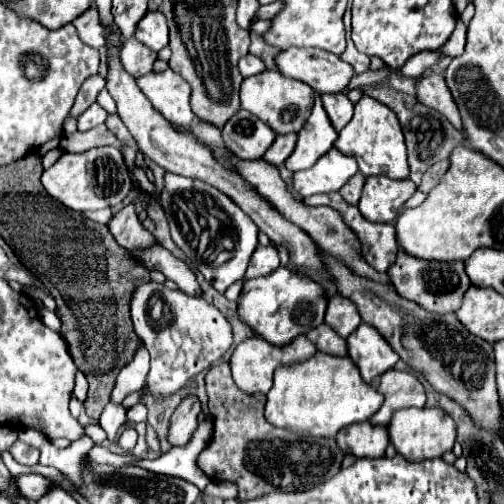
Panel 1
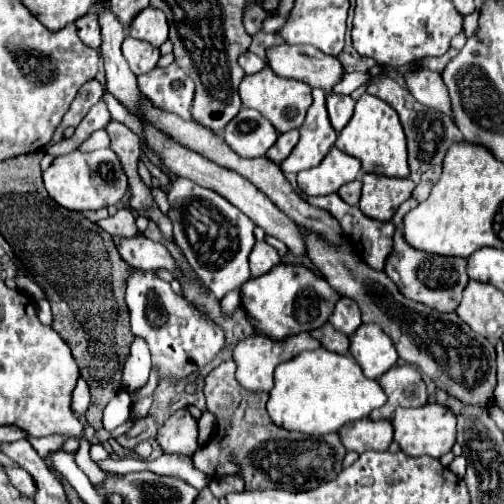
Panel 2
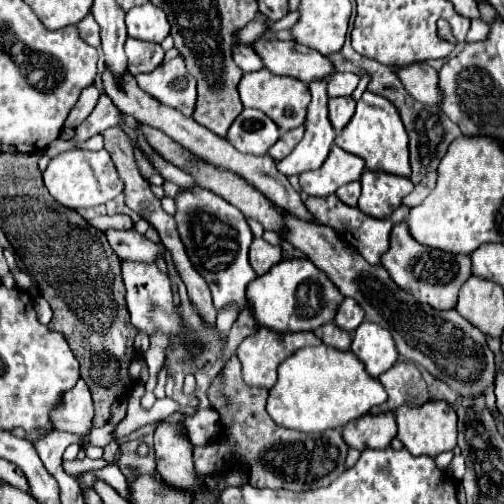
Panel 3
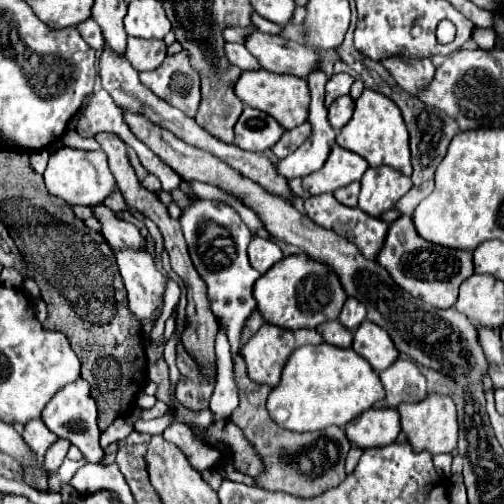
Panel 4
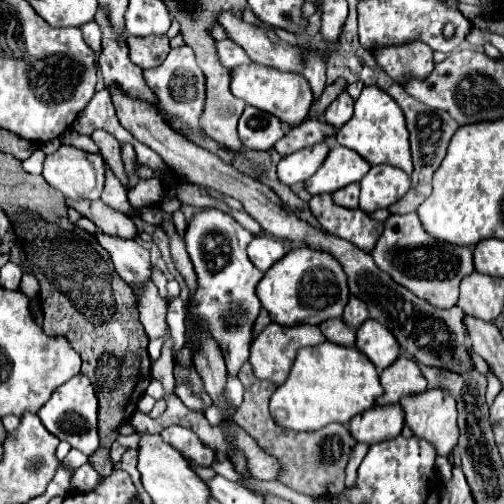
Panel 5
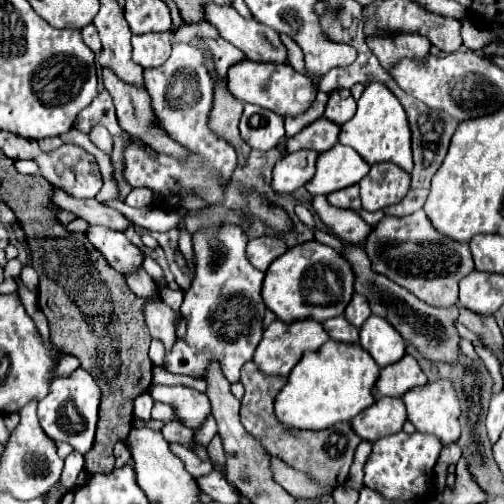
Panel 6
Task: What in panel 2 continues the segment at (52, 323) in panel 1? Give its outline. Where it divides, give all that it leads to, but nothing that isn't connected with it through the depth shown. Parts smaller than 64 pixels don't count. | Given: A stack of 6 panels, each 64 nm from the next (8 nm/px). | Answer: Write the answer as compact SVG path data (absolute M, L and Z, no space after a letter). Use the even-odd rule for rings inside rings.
M40 300L36 303L37 314L42 324L51 326L53 322L52 310L47 300Z

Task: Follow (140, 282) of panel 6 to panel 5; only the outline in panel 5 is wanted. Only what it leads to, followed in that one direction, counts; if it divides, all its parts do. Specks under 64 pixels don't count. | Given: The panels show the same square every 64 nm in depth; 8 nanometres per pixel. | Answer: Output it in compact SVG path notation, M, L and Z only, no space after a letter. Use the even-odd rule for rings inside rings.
M146 282L144 286L140 286L138 292L140 292L140 300L138 300L140 322L146 330L146 334L150 334L150 338L166 338L168 302L164 298L160 298L158 288L152 282ZM168 336L164 340L164 348L162 348L162 356L152 364L152 376L156 380L162 382L164 390L166 392L172 392L176 382L174 382L174 376L172 376L172 368L174 368L174 356L172 356L172 346L174 346L174 340L172 336Z

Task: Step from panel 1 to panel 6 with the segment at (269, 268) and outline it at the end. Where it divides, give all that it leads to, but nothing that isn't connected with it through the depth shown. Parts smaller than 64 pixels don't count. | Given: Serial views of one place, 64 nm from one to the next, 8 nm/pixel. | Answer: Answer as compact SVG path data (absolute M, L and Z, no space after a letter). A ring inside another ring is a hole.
M280 234L274 236L260 236L260 238L252 238L246 246L246 256L250 260L250 264L262 272L266 272L266 268L270 266L272 260L276 260L278 256L282 256L288 250L286 240Z

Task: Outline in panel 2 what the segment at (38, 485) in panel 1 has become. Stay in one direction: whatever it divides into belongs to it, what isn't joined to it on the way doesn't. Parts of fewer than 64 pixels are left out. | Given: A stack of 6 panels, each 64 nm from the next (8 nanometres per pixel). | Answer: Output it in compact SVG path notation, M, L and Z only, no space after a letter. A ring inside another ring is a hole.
M4 466L4 472L10 478L10 484L14 488L18 488L24 496L34 496L36 484L34 484L34 480L32 480L32 476L28 472L24 472L18 466Z

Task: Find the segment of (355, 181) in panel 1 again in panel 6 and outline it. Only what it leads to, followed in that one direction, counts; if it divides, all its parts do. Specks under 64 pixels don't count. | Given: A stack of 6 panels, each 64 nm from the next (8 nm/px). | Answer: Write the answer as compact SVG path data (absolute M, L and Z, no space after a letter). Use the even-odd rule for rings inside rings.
M348 186L344 190L338 190L334 194L326 196L332 206L338 208L348 208L348 210L360 210L360 196L358 196L358 186Z

